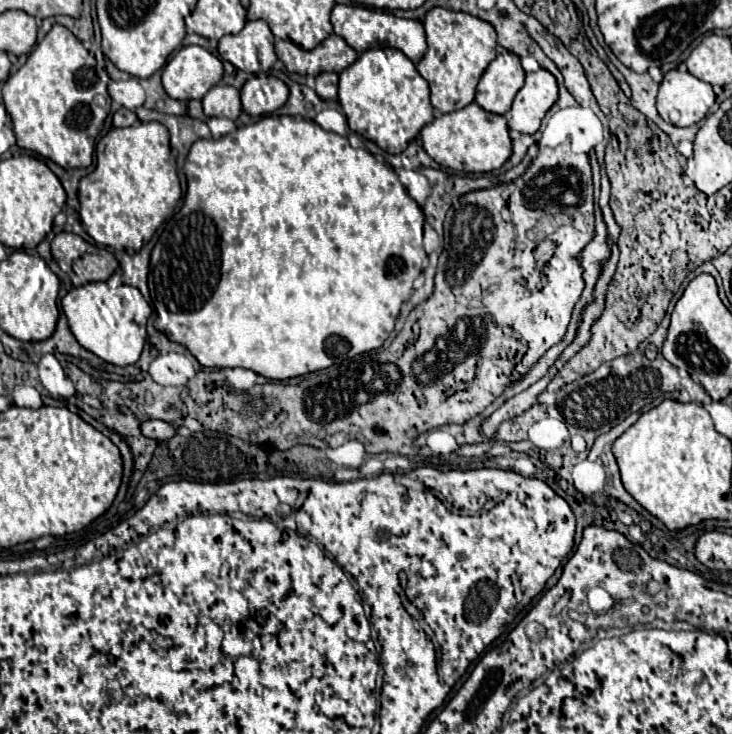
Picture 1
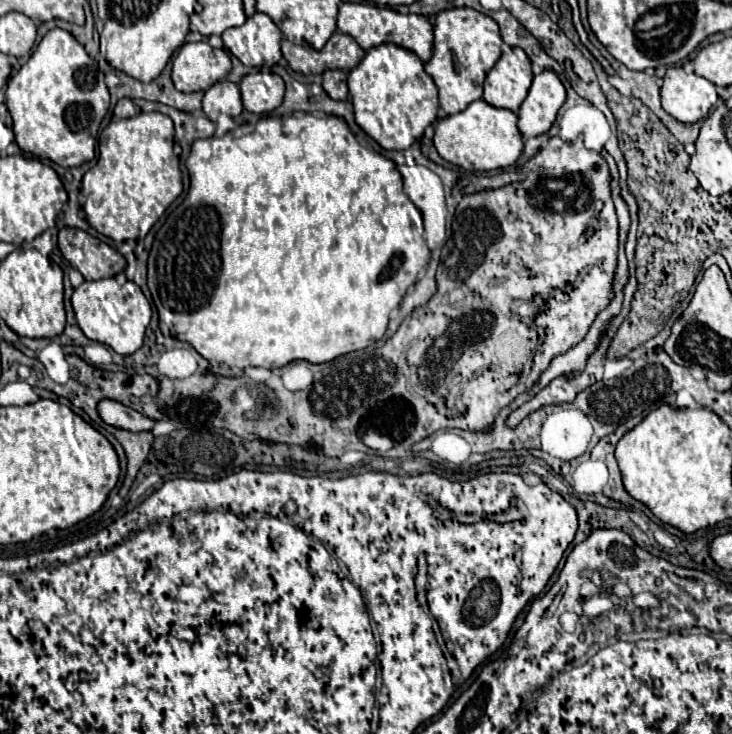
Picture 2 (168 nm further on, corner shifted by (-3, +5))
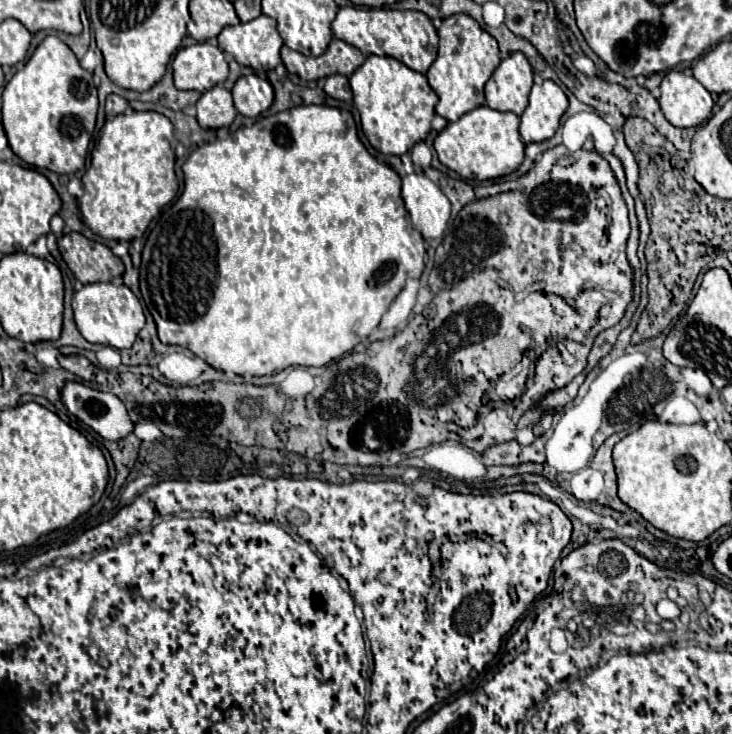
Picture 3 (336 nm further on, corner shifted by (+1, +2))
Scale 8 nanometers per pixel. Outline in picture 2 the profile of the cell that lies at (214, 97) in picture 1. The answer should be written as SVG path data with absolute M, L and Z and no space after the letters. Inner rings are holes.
M218 81L216 85L212 85L204 93L202 111L214 123L220 113L226 113L230 117L238 117L242 113L242 99L240 99L238 87L230 81Z

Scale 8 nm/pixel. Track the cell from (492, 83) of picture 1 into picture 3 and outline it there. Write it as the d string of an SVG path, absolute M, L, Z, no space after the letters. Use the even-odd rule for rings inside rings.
M522 52L510 54L486 82L486 104L498 112L522 114L532 88L532 66Z

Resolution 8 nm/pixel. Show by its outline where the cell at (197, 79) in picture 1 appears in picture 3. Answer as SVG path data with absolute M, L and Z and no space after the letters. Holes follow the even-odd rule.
M194 44L180 48L172 62L174 86L178 90L206 92L228 76L224 52L212 44Z

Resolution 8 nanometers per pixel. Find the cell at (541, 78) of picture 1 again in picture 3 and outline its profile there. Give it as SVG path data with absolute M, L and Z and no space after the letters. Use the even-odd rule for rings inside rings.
M552 80L534 84L530 92L530 102L520 116L520 136L528 142L542 142L554 136L560 116L568 108L568 98L564 90Z

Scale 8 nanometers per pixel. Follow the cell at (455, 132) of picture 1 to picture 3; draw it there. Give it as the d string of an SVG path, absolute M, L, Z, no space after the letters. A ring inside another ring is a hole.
M478 106L466 112L460 120L450 122L434 140L438 158L444 166L458 172L466 180L492 180L514 172L524 160L524 142L518 134L520 118L512 112L498 112L488 106Z

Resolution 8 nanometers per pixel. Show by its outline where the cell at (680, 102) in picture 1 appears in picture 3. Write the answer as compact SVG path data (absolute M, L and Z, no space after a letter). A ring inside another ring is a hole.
M676 70L662 78L658 102L666 120L678 128L704 124L714 106L710 92L696 78Z

